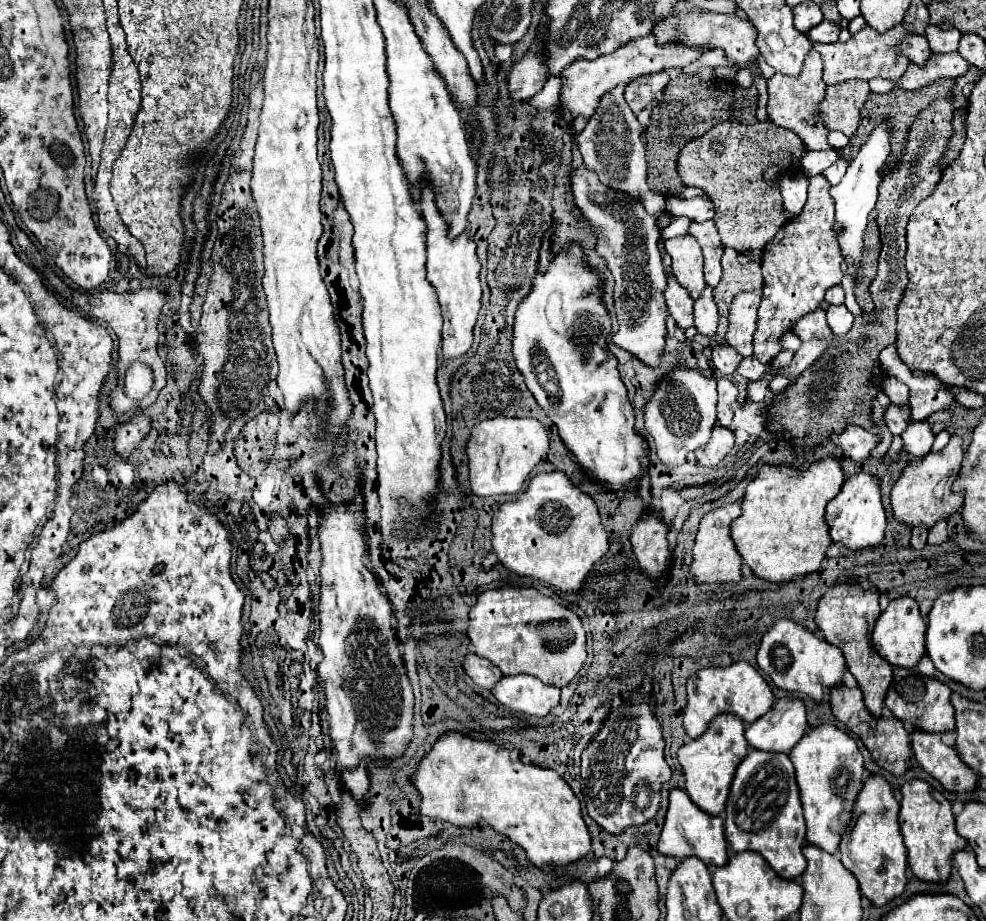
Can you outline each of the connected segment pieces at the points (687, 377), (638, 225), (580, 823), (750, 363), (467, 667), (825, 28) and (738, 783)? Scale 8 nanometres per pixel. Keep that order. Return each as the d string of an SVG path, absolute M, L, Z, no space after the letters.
M676 369L654 391L652 401L646 405L646 429L654 437L658 457L668 467L680 467L690 459L696 449L704 449L716 425L716 381L704 377L700 371Z
M584 165L574 169L570 185L576 207L592 225L592 233L596 237L596 251L604 259L606 267L610 269L616 281L614 309L618 319L618 331L612 337L612 341L620 349L638 357L644 365L658 367L666 347L668 319L668 309L664 303L666 273L656 247L660 229L654 227L654 217L644 209L644 205L636 197L630 197L624 191L612 193L612 189L602 185L598 175Z
M444 731L418 763L418 769L410 777L410 783L420 793L418 811L422 817L442 819L456 827L488 825L518 843L528 853L528 859L542 871L552 871L556 867L572 863L590 851L590 833L580 815L580 801L576 799L568 783L552 769L512 761L508 749L492 741L476 741L460 731Z
M746 357L746 359L742 359L742 363L740 363L738 369L736 369L736 373L738 373L740 377L748 379L748 381L760 381L768 371L770 371L770 367L764 365L764 363L760 363L756 357Z
M468 653L466 655L466 659L464 659L464 671L468 673L468 677L476 685L480 685L484 689L492 689L494 683L502 677L502 671L494 663L490 663L484 657L478 657L476 653Z
M822 21L818 27L814 27L810 33L808 33L808 39L812 43L820 41L820 43L836 43L838 41L838 35L840 35L840 25L838 23L832 23L832 21Z
M750 749L736 769L726 803L724 835L734 853L756 851L782 879L798 879L806 869L802 855L806 823L802 815L800 793L796 787L794 767L784 753L758 753Z

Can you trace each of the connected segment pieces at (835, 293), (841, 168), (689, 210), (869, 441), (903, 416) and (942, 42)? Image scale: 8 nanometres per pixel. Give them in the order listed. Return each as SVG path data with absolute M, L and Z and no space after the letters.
M842 285L830 287L830 289L826 291L826 301L828 301L830 305L842 305L842 303L844 303L844 289L842 289Z
M838 159L834 165L830 165L826 171L824 171L824 179L830 181L830 185L838 185L846 173L846 167L848 163L844 159Z
M702 195L702 197L694 197L694 199L666 199L666 207L670 213L674 213L676 217L688 217L692 221L708 221L712 219L712 201Z
M856 425L836 435L834 441L844 451L844 455L856 463L862 463L870 455L870 451L880 443L880 441L874 443L874 435L866 433L866 429L858 429Z
M890 403L886 407L886 413L884 413L884 423L886 423L886 427L890 429L890 433L894 437L900 435L900 433L904 433L906 427L908 427L908 423L910 423L910 411L908 411L908 407Z
M928 25L926 29L926 39L930 43L930 49L934 53L952 53L958 51L958 43L960 43L960 33L958 29L940 29L934 25Z

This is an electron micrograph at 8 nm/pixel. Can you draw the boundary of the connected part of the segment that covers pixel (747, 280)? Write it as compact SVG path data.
M726 249L722 257L722 279L714 287L714 301L718 305L720 323L718 323L718 343L722 343L722 337L726 333L726 321L728 321L728 309L730 299L734 299L742 291L752 291L762 287L762 271L760 263L750 259L744 253L738 253L734 249Z

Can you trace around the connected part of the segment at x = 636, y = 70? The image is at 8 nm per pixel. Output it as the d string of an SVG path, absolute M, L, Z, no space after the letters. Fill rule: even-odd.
M652 35L628 41L626 45L622 45L620 49L616 49L614 53L608 53L604 57L598 57L594 61L586 61L586 59L576 59L570 67L566 67L562 71L562 91L560 91L560 103L558 103L558 115L564 115L564 109L570 113L572 121L582 117L592 117L592 113L598 107L598 99L602 97L602 93L614 89L614 85L618 83L628 83L640 75L648 75L648 73L658 73L670 67L684 67L690 65L692 61L696 61L700 55L704 55L706 49L690 49L684 45L658 45L654 41Z

